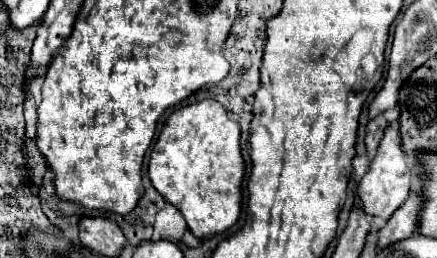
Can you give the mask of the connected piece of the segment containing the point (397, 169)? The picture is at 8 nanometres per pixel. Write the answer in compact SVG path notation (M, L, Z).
M393 123L387 127L385 137L381 139L377 147L377 155L373 157L367 173L361 177L357 185L357 195L367 215L381 217L387 221L391 213L395 213L395 209L399 209L407 201L409 189L411 189L411 169L405 163L405 155L401 151L401 135L397 133L397 123Z

